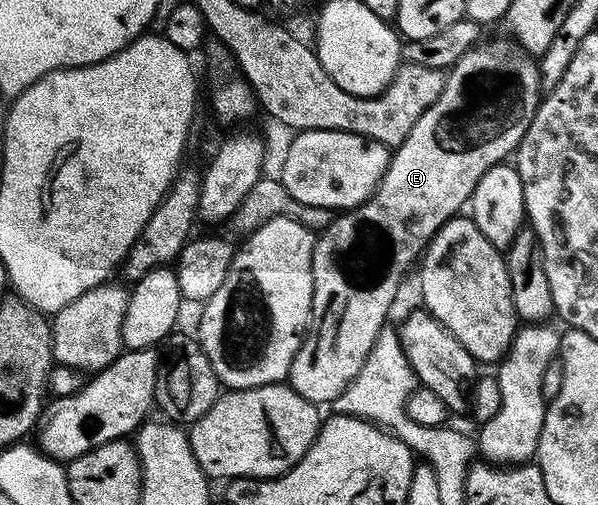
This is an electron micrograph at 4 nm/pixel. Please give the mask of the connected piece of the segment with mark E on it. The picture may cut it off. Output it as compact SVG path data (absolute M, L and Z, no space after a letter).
M510 39L507 40L499 40L496 44L480 43L478 46L470 48L450 68L446 73L447 81L441 90L441 98L437 98L437 102L433 102L433 106L429 106L429 110L425 110L425 114L421 114L421 118L417 118L417 126L413 126L413 130L409 130L409 138L405 138L405 142L401 142L398 148L394 149L387 170L381 178L381 182L375 187L374 194L365 203L336 215L332 219L331 225L318 233L313 250L313 262L311 263L311 269L313 270L311 319L307 325L307 335L303 337L303 344L293 358L293 366L289 377L291 388L297 390L297 394L301 394L301 398L305 398L317 406L334 405L335 399L350 386L353 378L357 378L361 366L365 366L365 358L369 358L369 350L373 350L380 332L388 323L387 315L390 314L391 307L395 304L395 295L399 292L399 283L402 282L403 275L411 267L411 271L416 267L417 261L427 251L431 239L437 234L437 230L441 230L441 226L446 220L450 220L452 216L460 215L464 211L477 182L481 182L481 174L485 174L485 170L489 170L495 164L504 163L518 148L521 138L525 138L525 130L529 130L529 122L533 118L533 114L539 109L541 99L539 66L518 44Z

